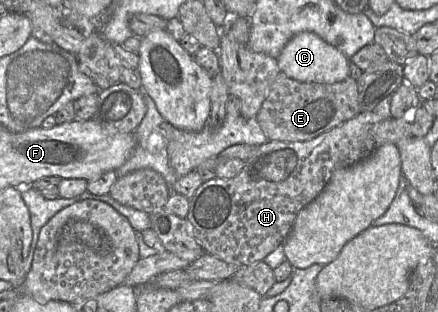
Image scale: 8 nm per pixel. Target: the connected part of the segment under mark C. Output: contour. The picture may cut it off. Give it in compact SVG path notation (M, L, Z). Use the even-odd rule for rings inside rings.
M301 32L292 37L276 59L280 71L299 82L332 84L350 76L350 59L312 32Z

